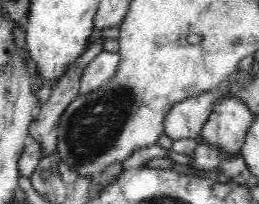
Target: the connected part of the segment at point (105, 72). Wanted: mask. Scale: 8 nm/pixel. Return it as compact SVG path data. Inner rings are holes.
M103 50L85 63L81 69L81 77L78 80L80 93L90 93L104 83L107 83L118 69L120 62L119 52Z

